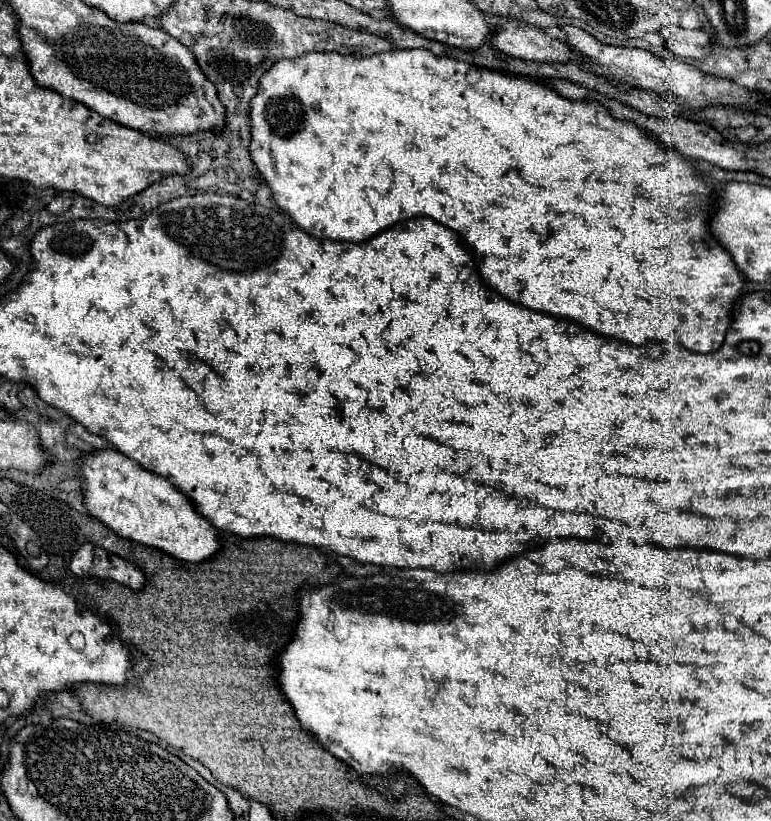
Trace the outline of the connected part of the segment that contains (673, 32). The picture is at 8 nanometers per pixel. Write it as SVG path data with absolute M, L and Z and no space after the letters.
M662 27L658 31L662 35L662 39L668 43L668 47L672 49L672 53L676 57L692 57L692 59L702 59L710 53L712 41L710 41L710 33L702 31L702 29L682 29L682 27Z

